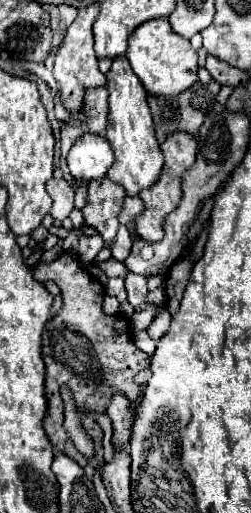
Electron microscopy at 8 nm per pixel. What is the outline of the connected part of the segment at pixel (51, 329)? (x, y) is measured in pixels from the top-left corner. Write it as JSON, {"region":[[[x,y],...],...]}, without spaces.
{"region":[[[62,253],[52,263],[40,263],[34,271],[34,277],[40,281],[54,281],[62,295],[62,309],[48,321],[42,333],[42,359],[46,365],[46,417],[42,421],[44,431],[54,449],[60,449],[64,455],[72,457],[80,465],[92,465],[100,469],[102,459],[102,429],[88,415],[80,413],[82,427],[94,441],[94,457],[84,459],[84,455],[74,447],[64,429],[64,403],[60,401],[60,385],[68,385],[72,391],[72,399],[78,411],[104,411],[110,395],[114,391],[122,391],[136,407],[136,399],[140,395],[140,387],[134,383],[134,377],[148,367],[148,355],[138,351],[130,329],[126,327],[124,317],[110,317],[102,311],[104,287],[100,281],[92,279],[92,275],[82,269],[76,257]]]}

